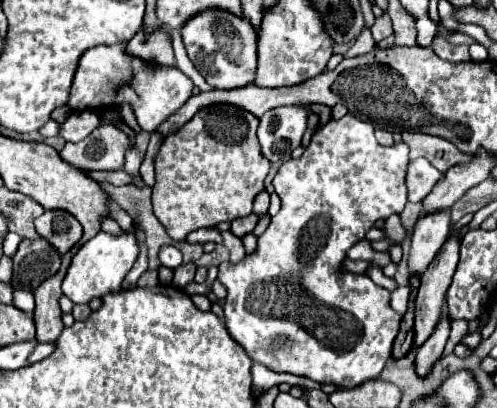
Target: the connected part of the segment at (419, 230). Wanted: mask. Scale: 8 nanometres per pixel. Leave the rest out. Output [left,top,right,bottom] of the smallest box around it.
[409,209,451,273]

